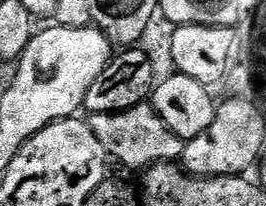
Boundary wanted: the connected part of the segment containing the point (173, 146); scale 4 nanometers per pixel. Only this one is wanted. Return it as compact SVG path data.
M140 104L117 114L95 114L88 119L89 127L103 144L106 155L138 172L150 166L169 164L180 159L183 140L175 136L154 112L152 105Z

